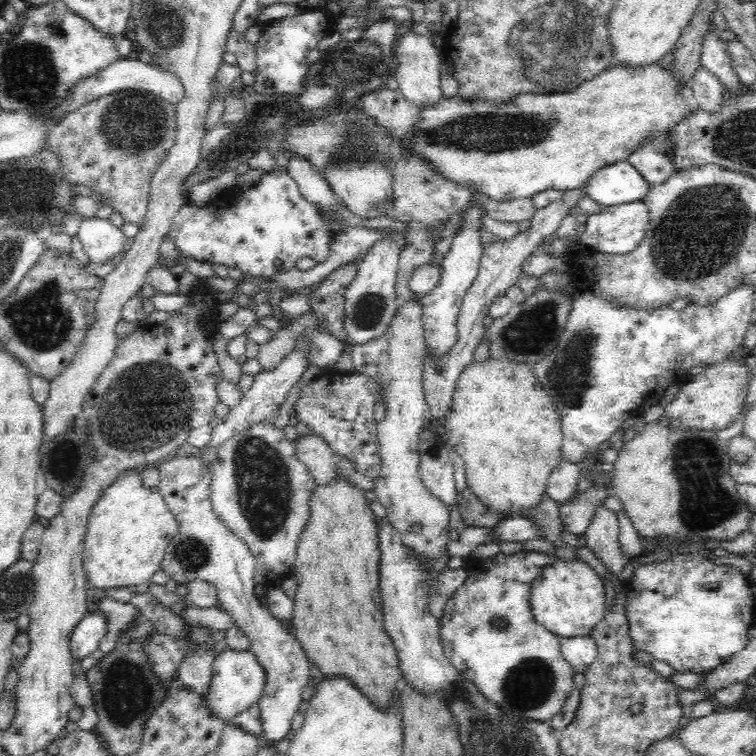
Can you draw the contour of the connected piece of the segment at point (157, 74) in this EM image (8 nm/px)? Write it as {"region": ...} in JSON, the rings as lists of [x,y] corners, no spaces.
{"region":[[[119,58],[115,63],[110,64],[106,70],[99,72],[98,76],[94,76],[94,78],[91,78],[88,82],[80,84],[80,87],[74,90],[72,103],[67,104],[68,112],[78,105],[95,99],[97,96],[106,96],[107,94],[122,92],[124,90],[149,92],[156,98],[161,98],[164,102],[172,104],[172,106],[175,106],[178,102],[182,102],[182,98],[184,98],[183,85],[173,74],[164,72],[150,63],[142,63],[142,61],[134,59]]]}

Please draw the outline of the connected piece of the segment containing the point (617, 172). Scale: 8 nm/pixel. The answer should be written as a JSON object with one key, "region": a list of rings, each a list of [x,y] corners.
{"region":[[[628,160],[602,167],[587,181],[588,195],[603,207],[644,202],[651,184]]]}

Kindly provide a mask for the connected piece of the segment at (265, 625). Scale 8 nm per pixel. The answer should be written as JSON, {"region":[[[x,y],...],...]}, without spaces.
{"region":[[[174,456],[157,463],[156,467],[160,471],[158,488],[162,491],[164,500],[178,523],[177,533],[164,551],[159,569],[178,586],[188,585],[194,582],[194,580],[202,580],[211,584],[217,589],[220,608],[225,610],[233,618],[233,622],[246,633],[252,652],[256,653],[256,657],[258,657],[260,664],[264,665],[267,673],[265,692],[257,703],[260,708],[260,721],[263,728],[261,736],[268,745],[270,744],[270,747],[275,747],[278,742],[293,734],[290,726],[292,726],[293,718],[298,713],[303,702],[303,688],[307,686],[309,679],[311,679],[307,665],[309,660],[295,635],[289,633],[283,627],[276,615],[272,615],[270,607],[266,608],[264,604],[260,603],[260,599],[255,597],[256,567],[254,559],[250,554],[250,549],[229,532],[213,511],[211,500],[209,499],[210,476],[208,476],[206,464],[202,464],[200,459],[194,460],[192,458],[178,458]]]}

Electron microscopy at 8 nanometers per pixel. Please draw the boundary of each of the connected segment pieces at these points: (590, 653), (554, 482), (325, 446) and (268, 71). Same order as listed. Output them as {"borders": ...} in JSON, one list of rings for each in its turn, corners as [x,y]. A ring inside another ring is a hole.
{"borders":[[[[591,635],[561,637],[560,650],[575,673],[583,673],[597,655],[597,644]]],[[[560,463],[550,471],[544,494],[559,503],[569,497],[577,488],[583,467],[576,464]]],[[[314,431],[299,434],[291,442],[293,453],[315,479],[316,484],[328,484],[336,476],[336,461],[328,441]]],[[[304,9],[302,14],[298,18],[280,18],[272,20],[267,25],[265,25],[264,32],[260,40],[255,44],[256,46],[256,69],[253,71],[255,73],[255,80],[251,87],[251,91],[268,98],[268,96],[276,96],[280,99],[292,96],[298,98],[302,96],[304,92],[308,90],[308,70],[313,66],[310,64],[308,59],[306,59],[306,54],[310,50],[316,48],[316,44],[324,38],[332,34],[333,30],[330,28],[330,16],[327,14],[326,10],[322,9]],[[266,80],[272,82],[272,87],[266,87]]]]}

